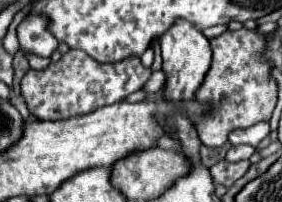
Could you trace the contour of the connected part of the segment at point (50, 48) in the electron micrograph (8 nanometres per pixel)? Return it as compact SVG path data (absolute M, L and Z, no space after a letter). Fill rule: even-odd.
M29 17L17 27L17 37L21 45L21 53L33 53L37 57L51 57L57 49L55 37L47 31L45 17Z

